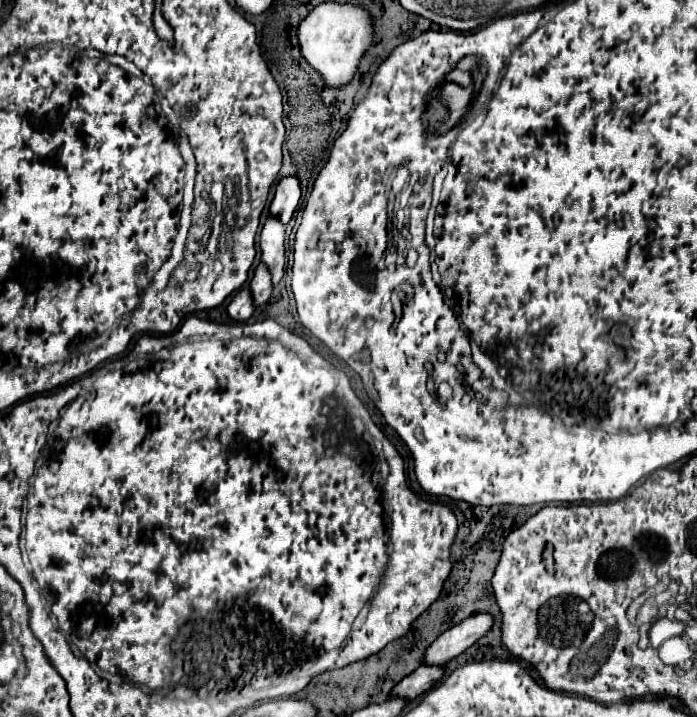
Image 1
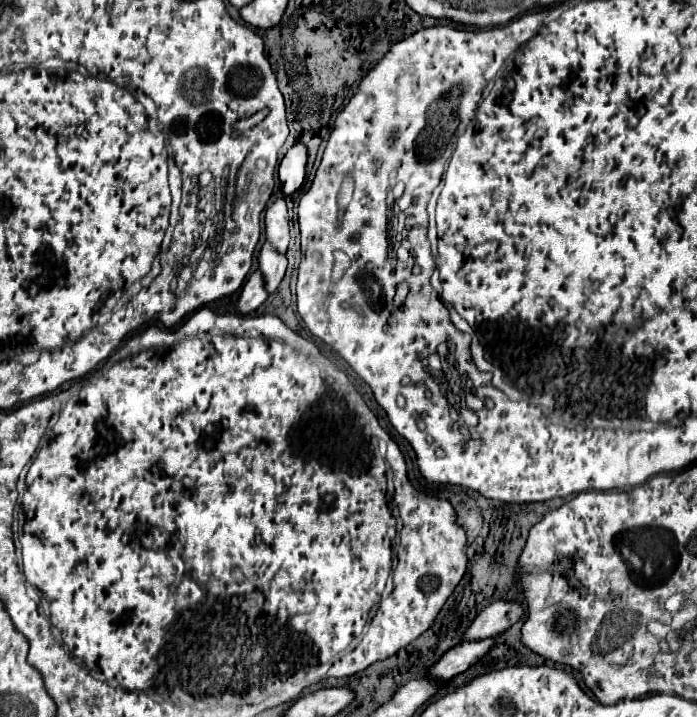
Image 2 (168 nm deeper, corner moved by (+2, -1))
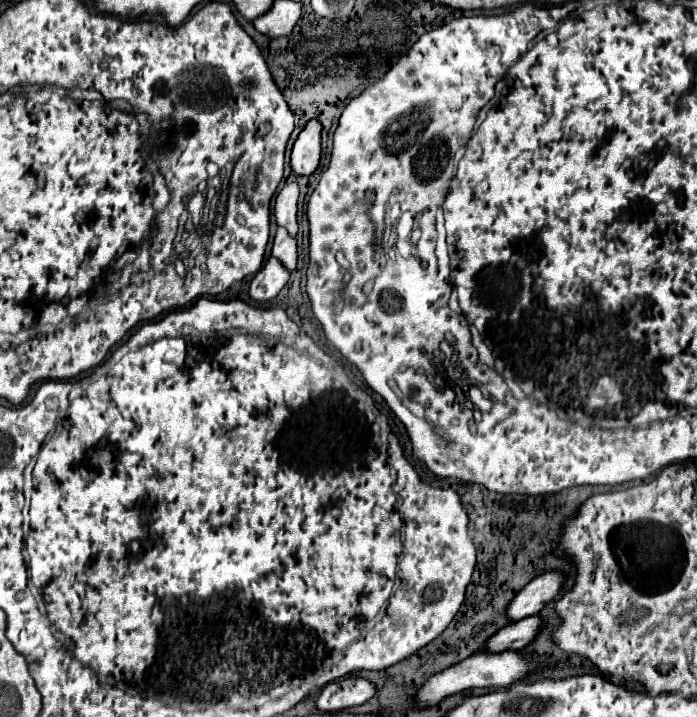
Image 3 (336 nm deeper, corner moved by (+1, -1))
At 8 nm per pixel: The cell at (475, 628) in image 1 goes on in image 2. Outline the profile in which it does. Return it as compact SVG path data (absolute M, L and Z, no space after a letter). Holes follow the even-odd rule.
M495 601L489 607L485 607L471 627L465 633L465 641L471 639L487 639L495 637L503 631L507 631L513 623L517 623L523 617L523 605L517 601Z

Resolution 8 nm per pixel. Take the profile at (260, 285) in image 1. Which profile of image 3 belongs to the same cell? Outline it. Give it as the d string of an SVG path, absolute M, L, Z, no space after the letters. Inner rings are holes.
M278 227L274 245L272 245L272 257L276 257L290 273L296 269L296 239L288 235L286 229Z

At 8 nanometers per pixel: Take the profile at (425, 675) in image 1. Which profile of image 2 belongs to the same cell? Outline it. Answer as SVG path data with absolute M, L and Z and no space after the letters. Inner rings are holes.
M493 637L483 639L483 641L463 641L457 647L449 649L441 657L441 661L429 669L429 675L447 681L447 679L467 671L471 665L475 665L481 657L485 657L491 651L493 645L495 645Z

